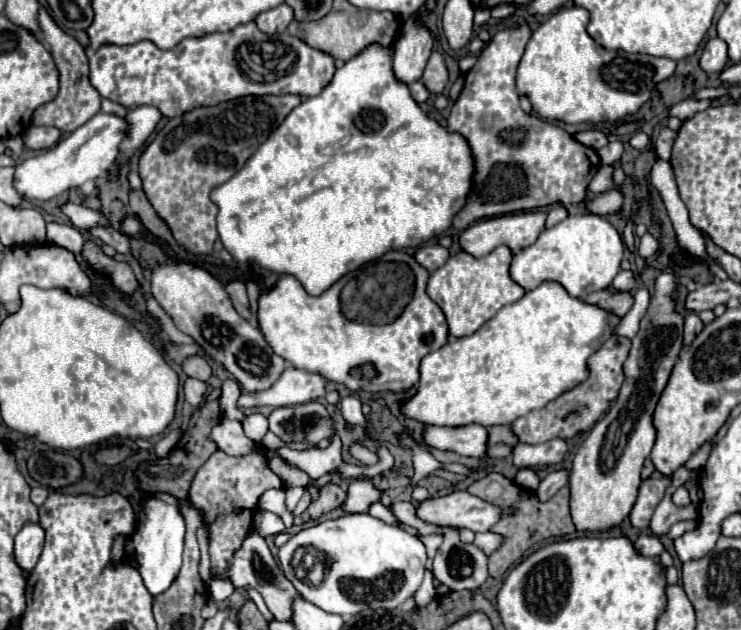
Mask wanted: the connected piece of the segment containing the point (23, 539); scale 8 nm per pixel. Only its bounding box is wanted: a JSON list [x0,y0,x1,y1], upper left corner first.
[14,524,44,574]

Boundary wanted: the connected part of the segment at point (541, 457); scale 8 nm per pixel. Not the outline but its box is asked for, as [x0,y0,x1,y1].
[512,438,566,468]

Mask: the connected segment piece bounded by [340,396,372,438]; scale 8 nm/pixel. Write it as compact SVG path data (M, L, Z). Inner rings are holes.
M344 396L344 398L340 400L340 412L342 412L342 416L344 416L346 422L358 424L368 438L372 436L372 432L370 432L370 428L368 428L368 422L366 422L366 418L364 418L364 414L362 414L362 404L360 404L360 400L358 400L356 396Z

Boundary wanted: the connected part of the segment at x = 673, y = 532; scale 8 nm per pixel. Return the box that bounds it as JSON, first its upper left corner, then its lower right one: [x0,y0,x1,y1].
[667,520,697,540]

